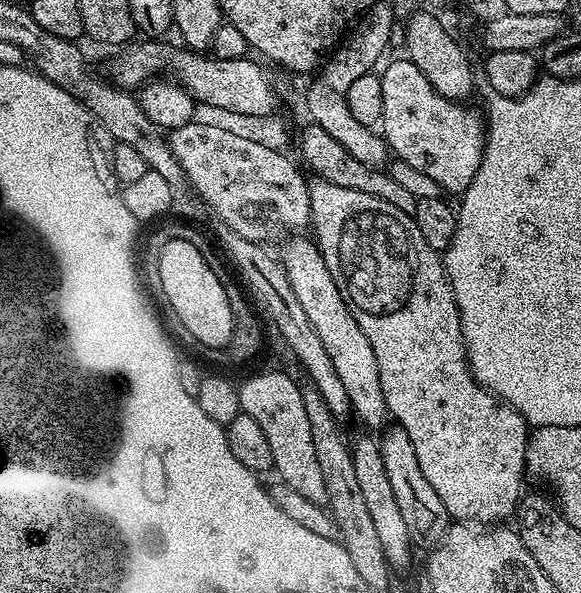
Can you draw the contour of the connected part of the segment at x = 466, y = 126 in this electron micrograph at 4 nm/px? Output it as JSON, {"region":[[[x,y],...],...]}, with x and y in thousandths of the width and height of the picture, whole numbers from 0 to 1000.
{"region":[[[690,98],[652,123],[657,145],[659,234],[695,277],[725,290],[771,324],[797,325],[816,300],[833,263],[836,216],[799,184],[793,174],[754,160],[730,140],[730,126],[707,101]]]}

